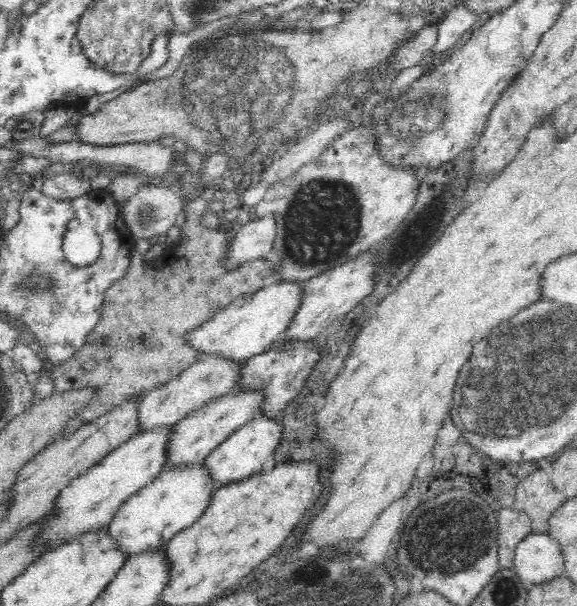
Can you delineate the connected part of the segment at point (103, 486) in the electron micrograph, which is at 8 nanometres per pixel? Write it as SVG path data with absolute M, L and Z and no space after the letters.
M157 427L131 436L125 443L110 451L95 467L72 479L67 487L58 491L52 514L40 523L28 549L42 556L49 551L77 539L95 529L105 528L117 511L133 494L151 483L163 471L164 449L170 427Z

